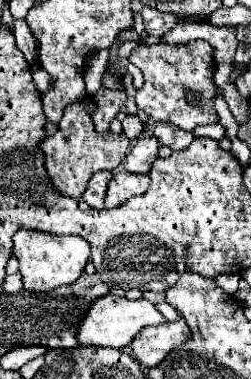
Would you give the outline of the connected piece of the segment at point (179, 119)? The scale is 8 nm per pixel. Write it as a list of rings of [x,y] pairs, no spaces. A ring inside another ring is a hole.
[[[193,40],[187,44],[153,44],[139,46],[131,52],[129,62],[143,72],[143,86],[137,90],[137,108],[143,110],[151,120],[165,122],[183,130],[195,130],[201,124],[219,122],[215,112],[215,96],[219,88],[215,86],[215,58],[211,44],[203,40]],[[185,94],[195,94],[195,102],[187,102]]]

